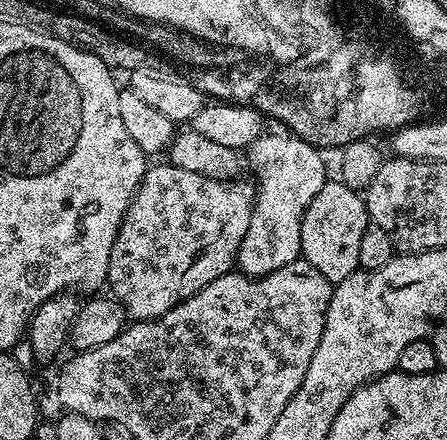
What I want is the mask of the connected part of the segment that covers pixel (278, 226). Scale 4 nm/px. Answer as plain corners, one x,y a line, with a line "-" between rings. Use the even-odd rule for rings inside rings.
261,134
246,149
246,164
256,175
258,195
252,205
250,230
242,238
236,264
244,275
259,278
301,259
302,218
326,183
324,160
319,151
294,135

